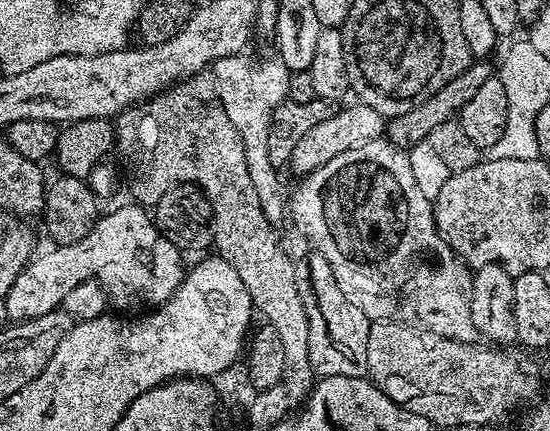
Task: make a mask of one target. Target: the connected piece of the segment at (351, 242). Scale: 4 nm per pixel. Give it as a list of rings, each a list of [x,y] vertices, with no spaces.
[[[378,138],[372,142],[361,144],[357,148],[349,148],[341,152],[341,156],[333,156],[329,164],[321,164],[312,174],[298,179],[299,187],[289,194],[289,218],[295,221],[295,226],[311,241],[310,249],[316,254],[325,256],[329,260],[329,268],[333,268],[333,276],[337,276],[337,284],[341,292],[347,294],[347,299],[357,304],[361,312],[372,320],[380,322],[400,322],[406,326],[412,326],[415,330],[422,330],[425,334],[436,334],[449,340],[458,342],[474,343],[480,337],[479,329],[473,324],[471,315],[471,299],[469,297],[469,287],[473,277],[472,271],[466,262],[451,249],[442,234],[435,227],[435,207],[432,199],[421,192],[417,184],[417,179],[413,176],[413,169],[410,168],[410,156],[406,149],[397,147],[391,142]]]

